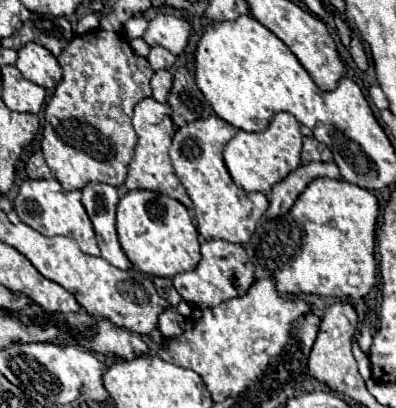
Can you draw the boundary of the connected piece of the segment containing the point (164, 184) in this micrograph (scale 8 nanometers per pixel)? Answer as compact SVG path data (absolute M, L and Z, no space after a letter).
M153 97L143 99L135 107L133 127L135 127L135 133L139 137L139 143L135 147L133 161L129 165L129 175L127 175L125 187L127 189L157 191L157 193L163 193L163 195L169 195L169 197L181 201L187 209L191 209L193 203L191 203L185 187L177 179L177 175L175 175L175 171L171 167L171 159L169 159L169 147L171 147L171 139L173 139L173 133L175 133L175 127L173 127L173 121L171 121L169 103L159 103Z

